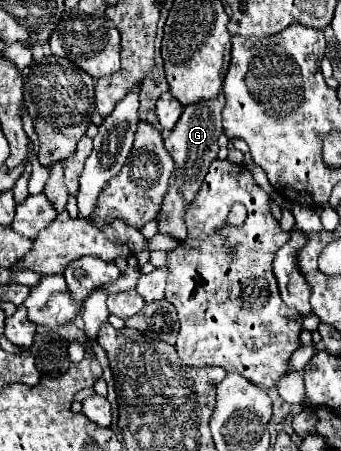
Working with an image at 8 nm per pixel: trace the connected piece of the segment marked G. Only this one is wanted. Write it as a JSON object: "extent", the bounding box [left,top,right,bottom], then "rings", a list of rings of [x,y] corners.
{"extent":[160,94,224,240],"rings":[[[224,94],[208,100],[208,102],[196,102],[196,106],[186,106],[180,122],[176,122],[174,130],[168,132],[164,138],[164,144],[168,146],[168,152],[174,158],[174,174],[170,178],[168,194],[164,196],[162,208],[160,208],[160,232],[172,234],[178,240],[186,238],[186,224],[184,224],[184,212],[188,204],[194,200],[196,192],[200,190],[204,176],[208,174],[208,166],[218,156],[218,136],[222,134],[222,108],[224,108]]]}

